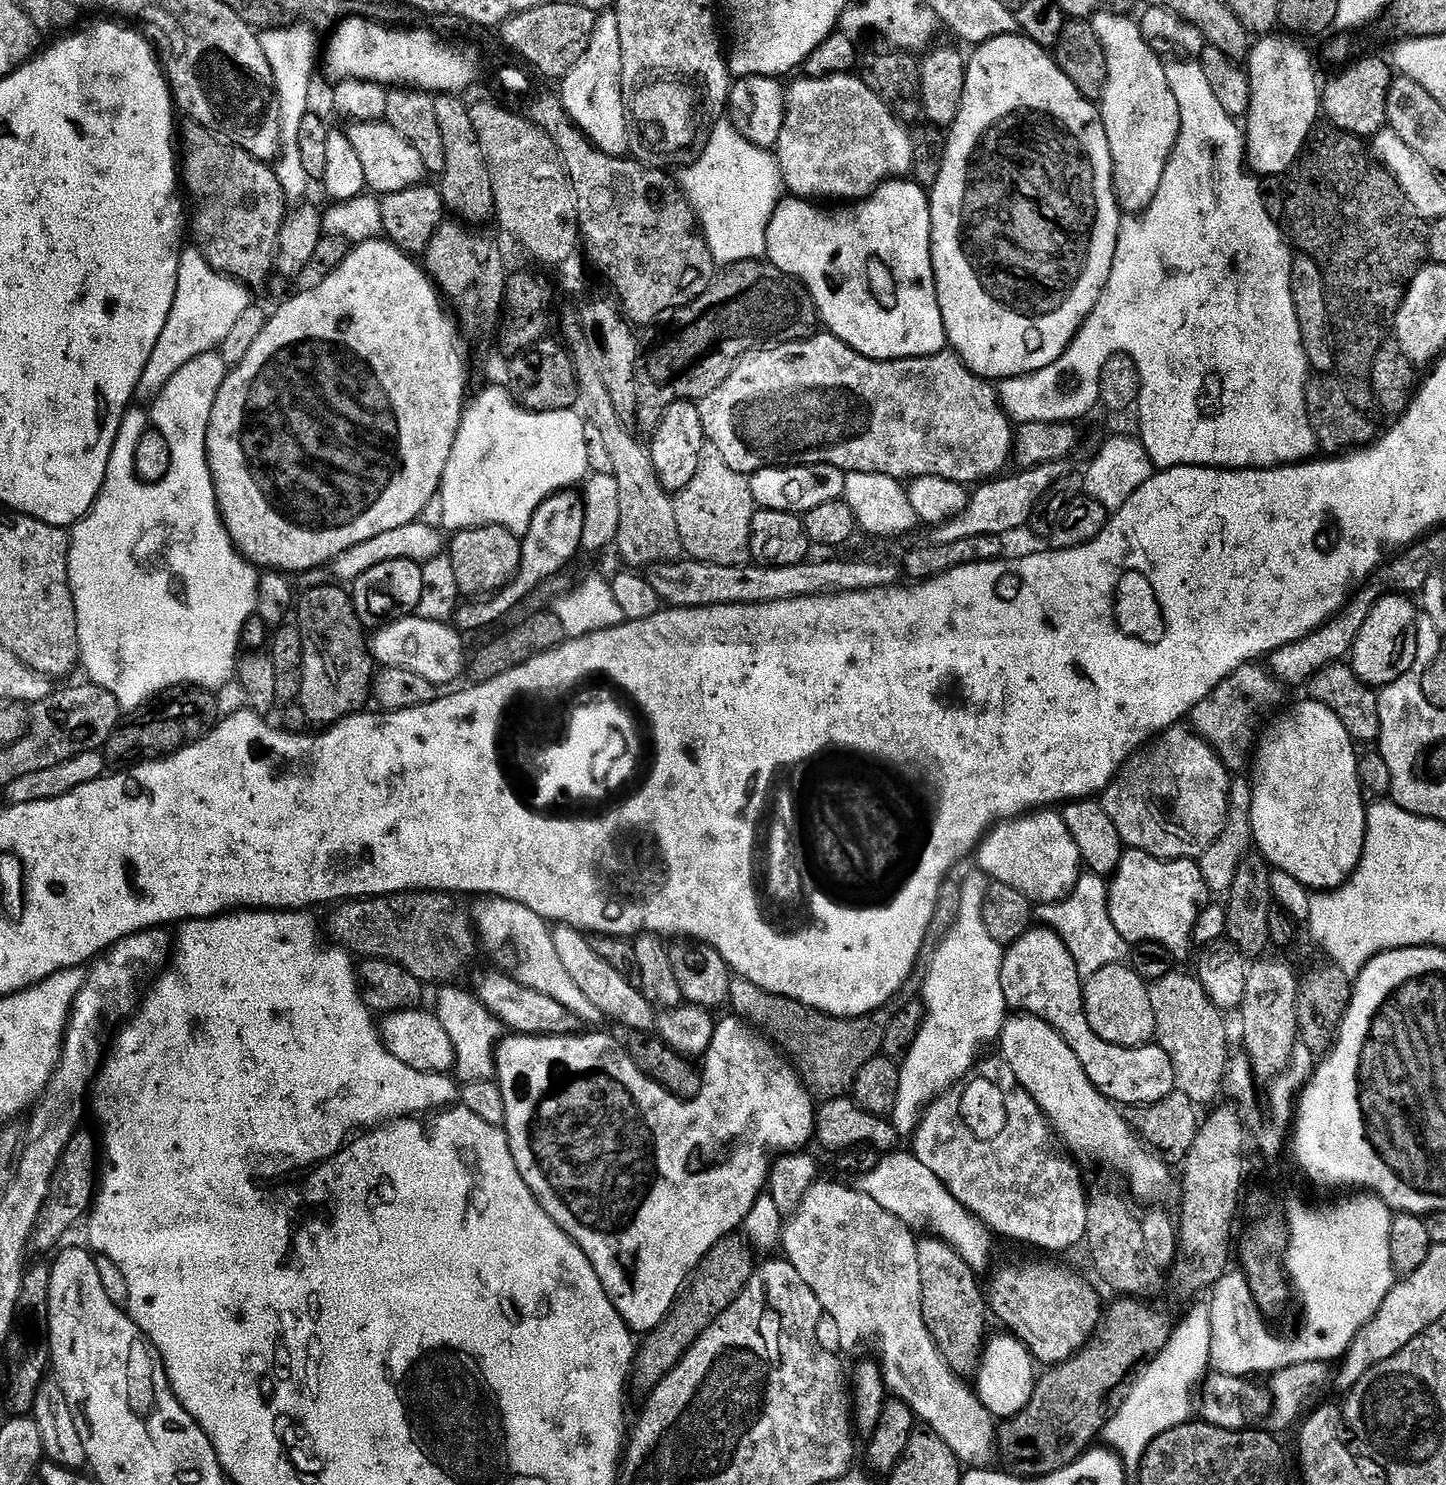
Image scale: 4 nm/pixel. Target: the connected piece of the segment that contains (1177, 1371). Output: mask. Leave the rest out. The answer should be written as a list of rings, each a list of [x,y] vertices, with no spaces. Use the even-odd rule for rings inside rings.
[[[1204,1315],[1192,1316],[1181,1324],[1179,1321],[1168,1345],[1139,1373],[1138,1379],[1131,1385],[1132,1393],[1125,1398],[1124,1405],[1108,1417],[1102,1433],[1103,1443],[1117,1453],[1125,1465],[1139,1465],[1148,1448],[1162,1434],[1193,1419],[1192,1395],[1195,1392],[1197,1395],[1211,1368],[1211,1319]]]

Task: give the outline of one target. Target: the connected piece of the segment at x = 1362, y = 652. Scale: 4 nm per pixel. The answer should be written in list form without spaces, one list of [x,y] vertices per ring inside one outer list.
[[[1404,594],[1384,596],[1376,603],[1374,610],[1370,610],[1370,618],[1362,622],[1362,630],[1358,630],[1358,638],[1350,653],[1350,666],[1362,683],[1370,688],[1379,690],[1387,684],[1398,682],[1398,678],[1414,666],[1418,654],[1418,608],[1408,600],[1411,599]]]

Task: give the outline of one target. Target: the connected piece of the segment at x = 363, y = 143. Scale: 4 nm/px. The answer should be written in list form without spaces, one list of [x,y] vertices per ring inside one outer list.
[[[383,119],[349,124],[346,128],[348,137],[362,162],[362,170],[366,173],[366,185],[373,193],[385,197],[398,190],[425,183],[429,171],[422,162],[422,154],[418,154],[418,150],[410,141],[398,134],[398,130],[394,130],[394,126],[390,126]]]

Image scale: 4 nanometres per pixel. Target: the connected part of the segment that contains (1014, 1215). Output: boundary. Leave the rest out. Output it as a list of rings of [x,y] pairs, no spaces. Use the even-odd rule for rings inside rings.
[[[1002,1058],[981,1059],[971,1073],[973,1078],[992,1080],[992,1072],[1000,1074],[1006,1084],[1002,1086],[1006,1094],[1006,1120],[976,1120],[976,1128],[962,1118],[956,1109],[958,1096],[949,1090],[937,1096],[924,1109],[920,1124],[911,1137],[911,1151],[958,1198],[958,1202],[967,1212],[982,1221],[987,1228],[999,1237],[1009,1236],[1012,1240],[1021,1240],[1024,1244],[1033,1244],[1036,1248],[1045,1248],[1048,1254],[1060,1254],[1075,1244],[1085,1243],[1088,1227],[1086,1210],[1088,1196],[1084,1184],[1080,1181],[1080,1172],[1076,1169],[1077,1161],[1062,1147],[1061,1141],[1054,1135],[1054,1129],[1048,1117],[1038,1106],[1038,1102],[1018,1082],[1014,1070]]]

